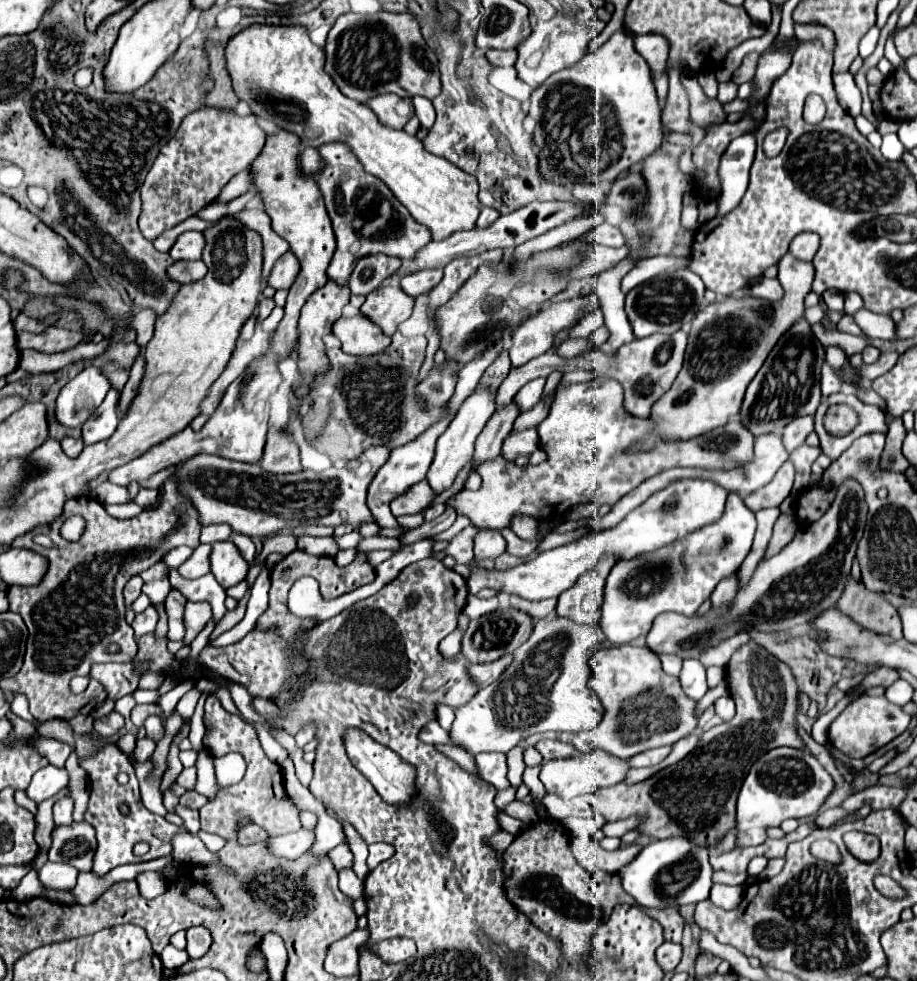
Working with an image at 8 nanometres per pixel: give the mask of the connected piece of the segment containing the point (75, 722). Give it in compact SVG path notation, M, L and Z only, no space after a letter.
M75 716L69 720L69 724L73 726L77 738L87 734L87 732L93 732L93 718L89 718L89 716Z

